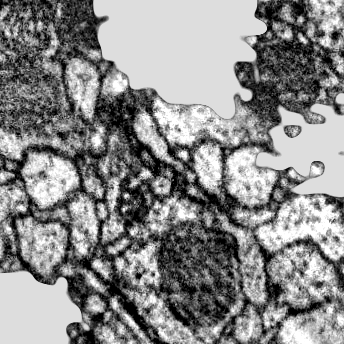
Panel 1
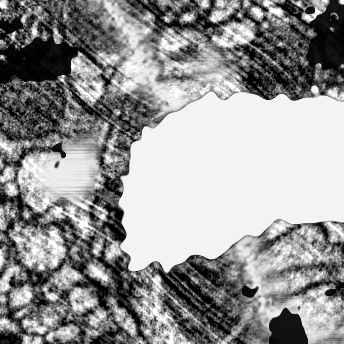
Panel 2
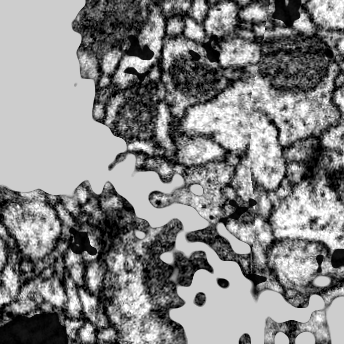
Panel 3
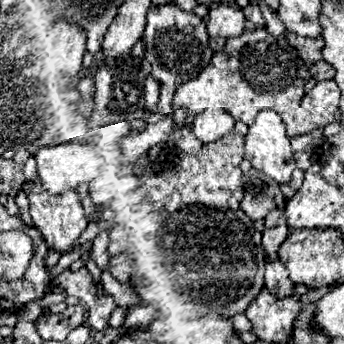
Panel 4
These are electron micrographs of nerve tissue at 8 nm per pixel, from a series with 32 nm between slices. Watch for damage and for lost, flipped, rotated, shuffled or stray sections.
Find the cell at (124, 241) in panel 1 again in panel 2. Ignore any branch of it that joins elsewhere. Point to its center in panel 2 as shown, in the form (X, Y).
(113, 250)

